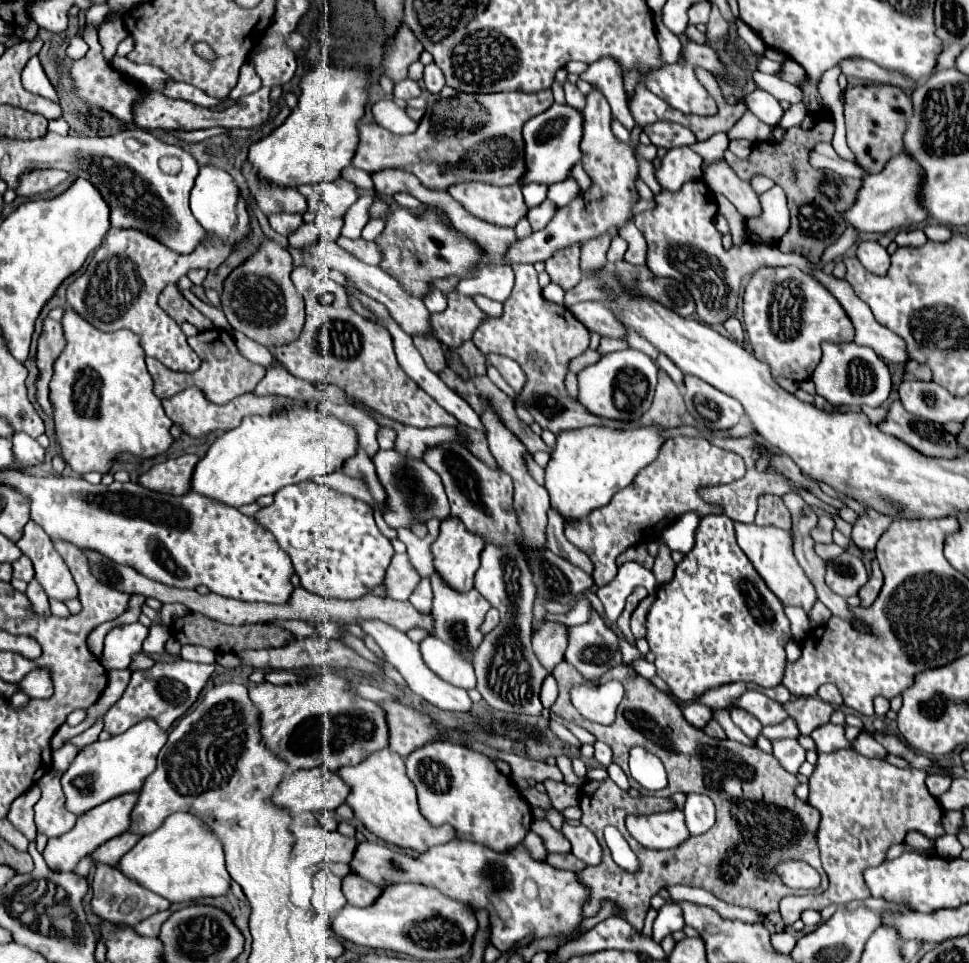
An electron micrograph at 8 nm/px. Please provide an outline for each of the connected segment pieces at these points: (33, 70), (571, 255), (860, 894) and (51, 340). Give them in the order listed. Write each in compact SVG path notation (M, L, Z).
M36 56L30 58L28 64L23 68L21 82L26 90L36 92L36 94L40 94L40 96L44 96L44 98L58 104L58 94L56 94L54 86L50 84L50 80L48 80L46 72L42 70L42 64L40 64L40 60Z
M572 244L568 248L556 250L546 260L546 272L550 276L550 282L558 284L564 292L572 290L582 280L582 272L580 272L580 266L578 266L580 246L582 244L576 244L576 246Z
M838 750L832 754L818 754L818 762L816 768L810 776L810 794L808 794L808 804L812 808L816 808L820 812L820 824L816 830L816 844L820 850L820 858L822 858L822 866L830 878L830 888L822 894L808 894L808 896L788 896L780 902L780 914L786 922L786 926L792 926L800 914L804 910L822 910L830 904L838 904L838 906L846 906L852 900L866 900L870 898L868 888L864 886L864 870L868 866L878 866L884 862L886 850L892 844L902 844L906 832L910 830L918 830L924 832L930 838L938 838L944 834L940 818L942 818L942 806L938 804L938 800L928 792L924 780L926 780L926 772L924 770L916 770L916 768L896 768L892 764L888 764L886 760L872 760L866 758L862 754L858 754L856 750Z
M46 318L44 326L42 326L42 334L38 338L38 354L36 354L36 364L40 370L40 378L36 380L36 388L38 388L38 402L40 406L52 414L52 406L48 400L48 384L50 378L54 374L52 370L52 362L58 358L58 354L64 350L64 332L60 322Z

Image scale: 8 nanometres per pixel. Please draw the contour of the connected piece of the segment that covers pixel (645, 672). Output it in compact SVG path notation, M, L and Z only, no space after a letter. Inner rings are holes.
M644 659L635 660L630 663L632 668L641 676L650 679L656 675L656 667L654 663L647 662Z

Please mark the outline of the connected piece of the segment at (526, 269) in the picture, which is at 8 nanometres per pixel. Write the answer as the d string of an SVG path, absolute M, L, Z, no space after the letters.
M514 266L514 276L516 284L508 302L504 302L504 314L500 318L486 318L484 326L480 326L474 334L474 344L486 354L496 352L516 360L522 366L528 382L516 402L530 408L536 422L544 430L560 434L564 430L578 430L592 424L610 426L612 420L592 416L578 400L568 396L564 386L570 360L588 348L588 330L572 316L568 308L542 298L534 266Z

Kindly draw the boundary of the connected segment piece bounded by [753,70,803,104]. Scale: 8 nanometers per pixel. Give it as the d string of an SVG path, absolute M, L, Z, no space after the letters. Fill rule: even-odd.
M758 70L753 73L753 79L759 89L771 93L778 100L796 104L802 101L802 89L800 86L784 82L776 76L764 74Z

